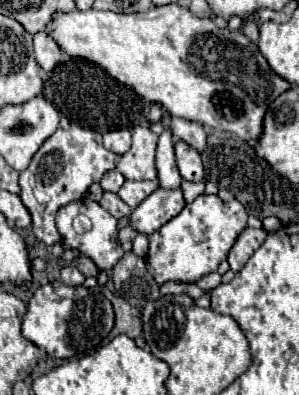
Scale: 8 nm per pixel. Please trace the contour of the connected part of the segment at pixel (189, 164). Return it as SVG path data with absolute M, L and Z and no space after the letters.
M177 140L175 156L177 156L177 166L181 172L181 178L185 182L201 182L203 180L205 168L201 162L201 154L195 148L189 148L189 144Z

